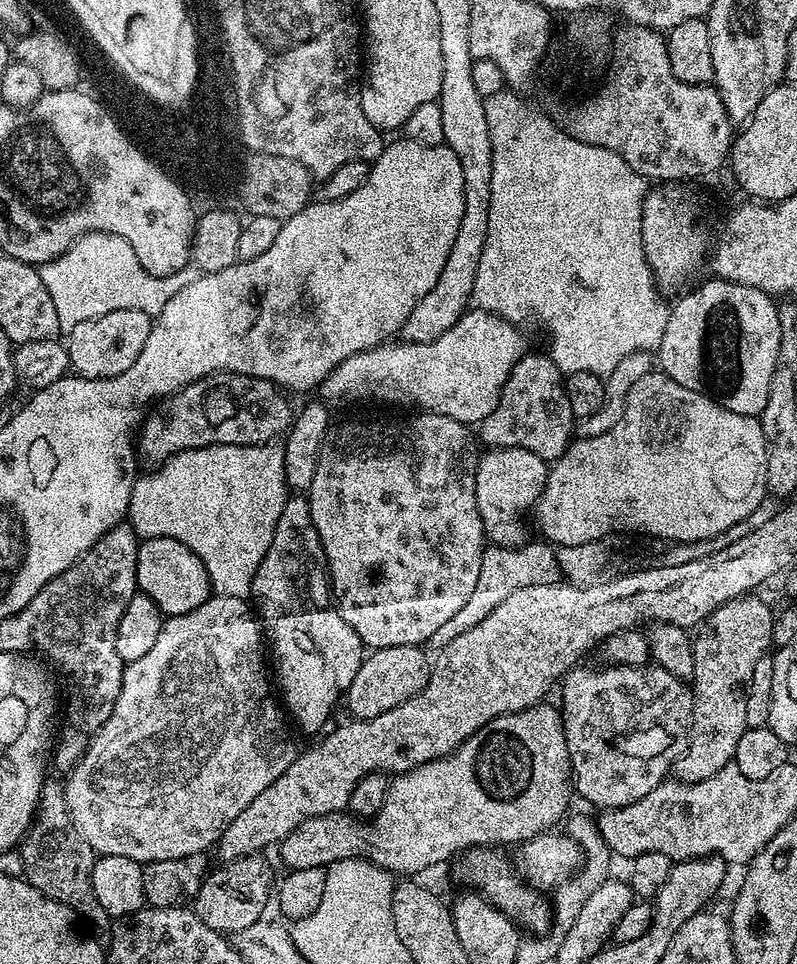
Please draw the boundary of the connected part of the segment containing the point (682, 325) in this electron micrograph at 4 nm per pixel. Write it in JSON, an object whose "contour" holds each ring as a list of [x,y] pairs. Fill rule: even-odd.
{"contour":[[[711,279],[701,288],[686,293],[676,305],[671,305],[666,334],[662,334],[658,349],[659,371],[674,378],[678,386],[686,386],[686,390],[708,396],[734,414],[759,417],[766,406],[766,394],[770,390],[770,374],[774,374],[774,362],[778,362],[780,308],[767,292],[729,280]]]}

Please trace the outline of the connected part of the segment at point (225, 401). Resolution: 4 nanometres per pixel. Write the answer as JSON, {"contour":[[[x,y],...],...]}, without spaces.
{"contour":[[[215,372],[203,376],[201,380],[179,388],[173,396],[165,396],[145,415],[138,429],[139,455],[152,463],[149,465],[159,466],[169,456],[185,452],[187,448],[205,448],[211,444],[267,444],[275,441],[287,433],[294,419],[294,408],[288,405],[287,398],[275,384],[262,378],[237,372]]]}

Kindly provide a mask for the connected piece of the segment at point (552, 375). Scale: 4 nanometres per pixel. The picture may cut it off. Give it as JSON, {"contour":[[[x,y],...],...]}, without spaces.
{"contour":[[[551,355],[544,356],[525,356],[517,362],[512,371],[512,377],[504,384],[504,389],[500,392],[498,402],[494,406],[494,410],[490,410],[490,414],[478,426],[479,439],[485,440],[488,446],[503,446],[505,448],[518,448],[523,446],[526,450],[530,450],[534,454],[538,454],[543,460],[554,462],[556,459],[568,449],[570,441],[573,439],[572,424],[574,425],[574,417],[570,410],[570,398],[566,398],[566,390],[564,382],[565,373],[557,368],[553,362]]]}

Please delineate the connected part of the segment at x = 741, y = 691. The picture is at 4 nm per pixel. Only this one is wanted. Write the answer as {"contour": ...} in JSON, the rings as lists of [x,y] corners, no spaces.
{"contour":[[[749,594],[726,602],[710,613],[695,633],[692,641],[694,674],[690,681],[692,722],[688,726],[688,744],[674,765],[675,779],[685,784],[706,782],[706,778],[714,778],[718,770],[733,763],[738,740],[749,729],[746,722],[748,683],[754,664],[772,644],[774,619],[773,610],[758,597]]]}

